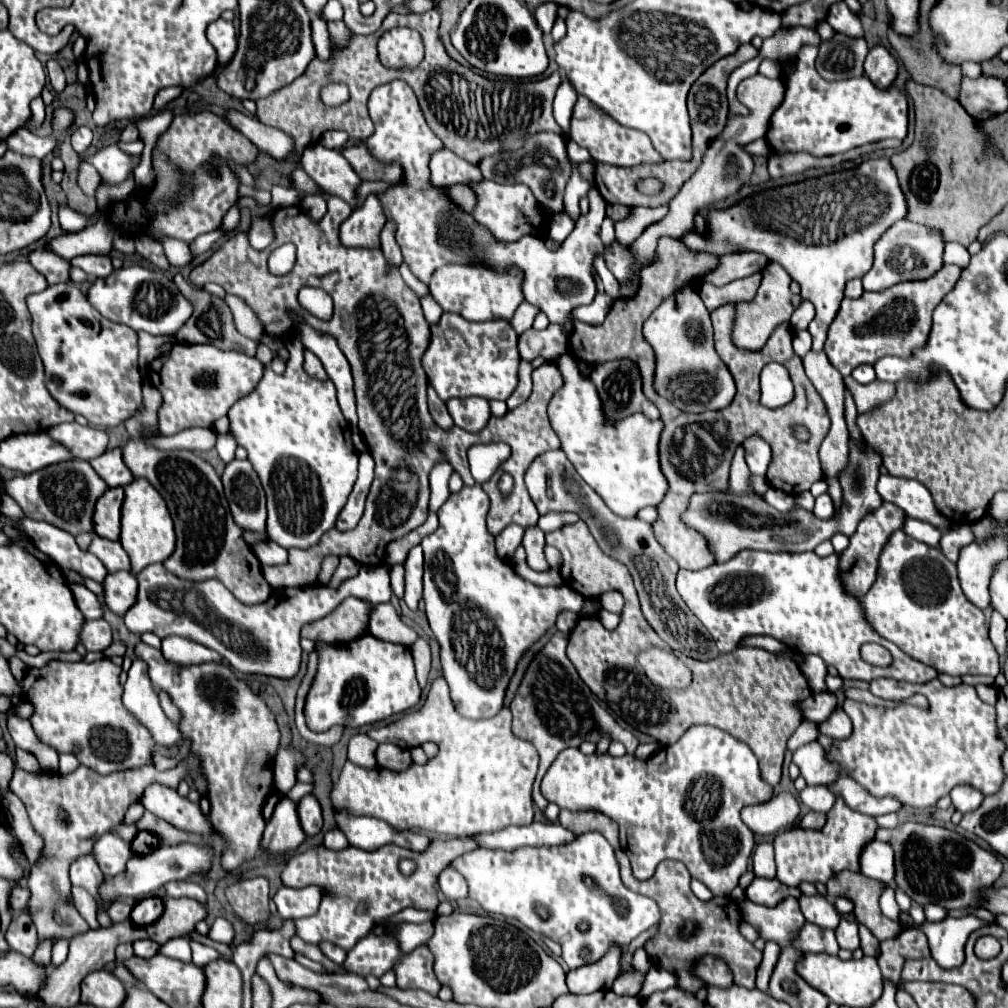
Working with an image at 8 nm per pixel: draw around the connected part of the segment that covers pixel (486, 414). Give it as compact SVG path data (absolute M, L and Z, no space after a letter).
M466 397L466 399L450 399L446 401L448 411L454 419L454 425L478 433L482 427L486 427L490 419L490 407L488 401L482 397Z

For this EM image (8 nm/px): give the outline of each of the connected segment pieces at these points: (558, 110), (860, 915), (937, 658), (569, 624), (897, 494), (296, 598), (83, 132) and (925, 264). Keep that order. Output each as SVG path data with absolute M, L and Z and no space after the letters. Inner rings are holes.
M562 75L562 83L560 83L560 87L556 91L556 97L554 97L554 119L560 123L560 127L564 127L566 137L568 137L570 117L572 117L572 109L574 109L576 99L578 99L576 89L568 81L568 77Z
M840 871L826 883L826 887L828 887L830 897L846 895L854 901L856 919L860 923L864 923L868 929L872 929L876 939L884 941L884 939L892 939L894 935L900 933L900 925L886 919L880 913L878 897L884 889L882 881L864 877L856 871Z
M894 531L878 563L876 581L860 599L866 623L884 639L898 645L906 655L948 675L992 675L1000 671L998 653L988 637L984 613L966 599L960 589L956 565L940 549L928 547L904 531ZM946 585L946 593L934 599L932 587Z
M560 611L556 617L556 629L562 633L570 633L574 629L576 621L578 621L578 615L574 615L572 611Z
M880 475L878 493L884 501L900 507L908 517L928 521L938 529L946 529L946 517L936 511L932 495L922 483L894 475Z
M160 563L142 569L136 577L140 585L138 597L124 615L124 623L132 633L150 631L160 639L170 635L188 637L218 651L240 673L260 673L284 679L298 673L302 659L302 625L326 617L346 597L356 597L370 605L390 601L392 597L390 569L386 565L362 565L360 573L344 581L338 589L330 589L324 585L302 589L276 589L270 595L268 605L244 605L234 599L234 595L220 581L214 579L202 583L186 583L184 579L172 577Z
M78 127L72 133L72 147L76 153L84 153L92 143L92 131L88 127Z
M898 221L894 223L874 245L874 263L872 269L862 277L864 291L884 291L900 281L914 281L914 279L926 279L942 267L942 251L944 241L938 233L930 231L928 227L910 223L910 221Z

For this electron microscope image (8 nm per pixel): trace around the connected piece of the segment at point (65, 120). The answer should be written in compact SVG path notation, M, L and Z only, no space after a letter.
M58 109L54 113L54 131L60 133L62 129L66 129L72 123L72 113L68 109Z

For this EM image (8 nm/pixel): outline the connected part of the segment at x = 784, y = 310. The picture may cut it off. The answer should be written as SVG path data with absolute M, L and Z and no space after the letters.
M770 263L764 269L764 281L752 301L734 303L734 323L732 323L732 343L746 351L760 351L774 329L780 323L788 323L792 317L792 291L790 291L790 275L778 265Z

